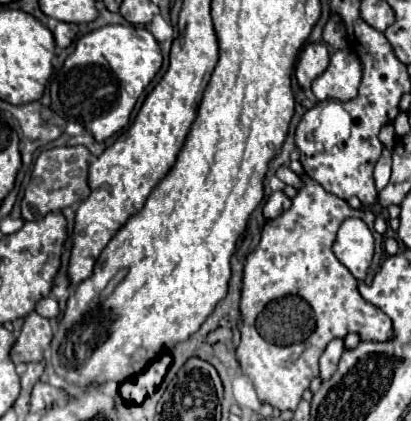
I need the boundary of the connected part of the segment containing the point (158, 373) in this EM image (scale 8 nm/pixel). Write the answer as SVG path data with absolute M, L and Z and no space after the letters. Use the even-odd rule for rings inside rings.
M161 355L159 359L155 359L143 371L143 375L135 375L133 379L125 381L119 387L119 395L125 401L125 405L141 405L143 399L153 395L155 389L159 387L159 383L163 381L169 365L171 365L171 357L169 355Z

